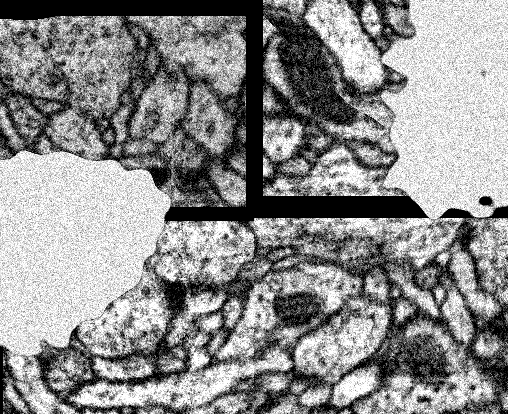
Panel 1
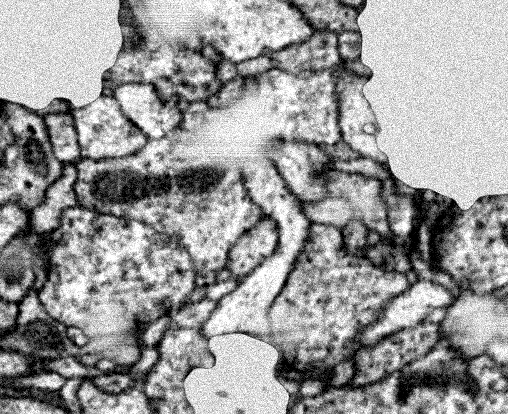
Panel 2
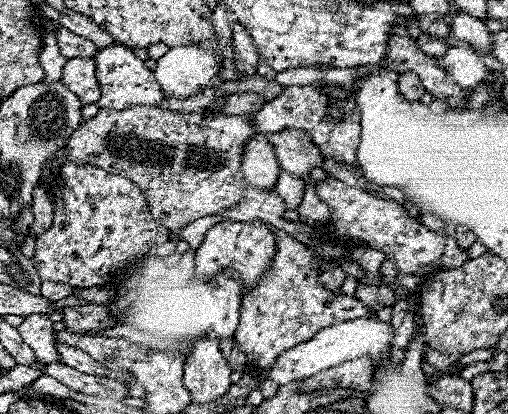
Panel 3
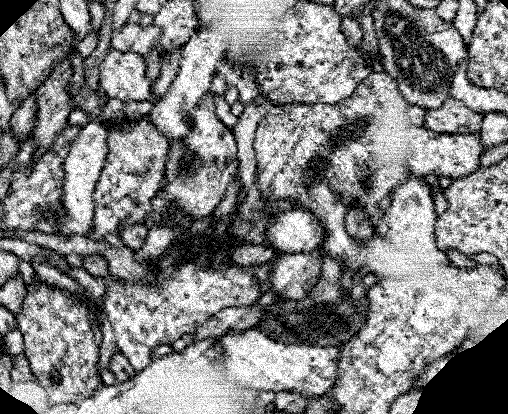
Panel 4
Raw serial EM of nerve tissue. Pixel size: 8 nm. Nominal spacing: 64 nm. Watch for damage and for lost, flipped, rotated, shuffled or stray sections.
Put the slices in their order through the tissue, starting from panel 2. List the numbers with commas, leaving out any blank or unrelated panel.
2, 3, 4, 1

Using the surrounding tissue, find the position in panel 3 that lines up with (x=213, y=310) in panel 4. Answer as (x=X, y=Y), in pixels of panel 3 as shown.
(x=361, y=194)

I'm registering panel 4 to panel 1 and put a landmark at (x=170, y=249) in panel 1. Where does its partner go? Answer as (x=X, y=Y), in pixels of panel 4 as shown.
(x=309, y=122)

